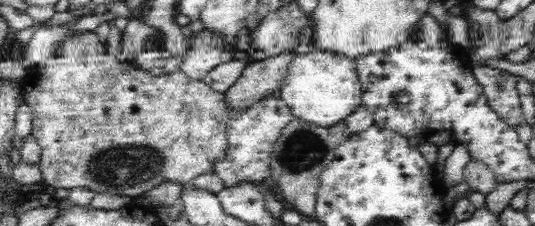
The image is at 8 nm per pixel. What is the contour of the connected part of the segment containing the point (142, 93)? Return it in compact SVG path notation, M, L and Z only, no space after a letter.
M94 31L91 33L75 33L69 37L61 49L59 57L55 59L45 59L42 65L27 72L24 81L21 83L24 103L30 107L33 114L32 137L41 148L41 159L39 159L39 169L43 176L45 186L63 187L63 189L73 189L76 187L86 187L95 193L108 193L109 195L141 196L146 192L155 189L163 182L175 181L187 184L194 177L211 173L212 161L222 158L226 150L227 135L226 123L229 119L229 104L225 102L225 94L213 91L204 80L194 80L186 76L181 69L173 73L164 72L162 75L153 76L148 71L143 71L133 61L121 62L115 56L109 54L106 46L99 43L99 38Z

